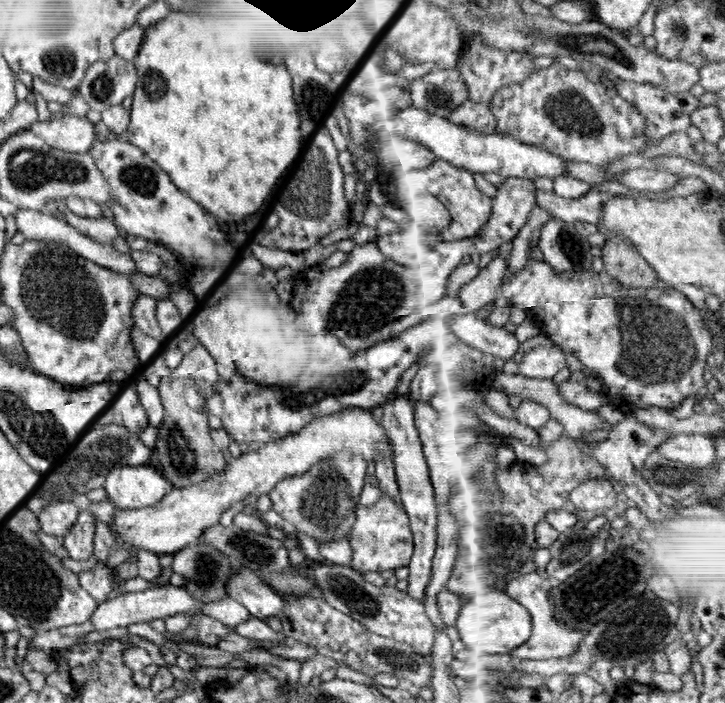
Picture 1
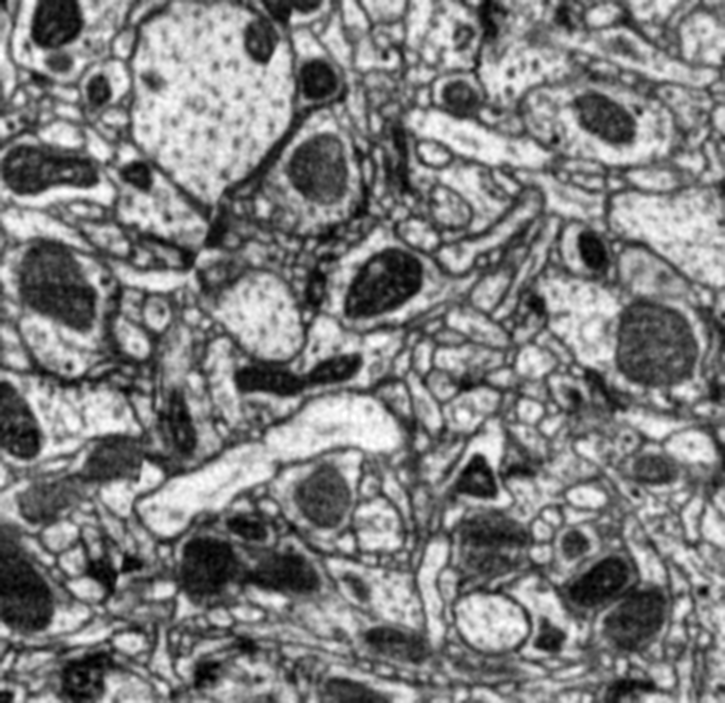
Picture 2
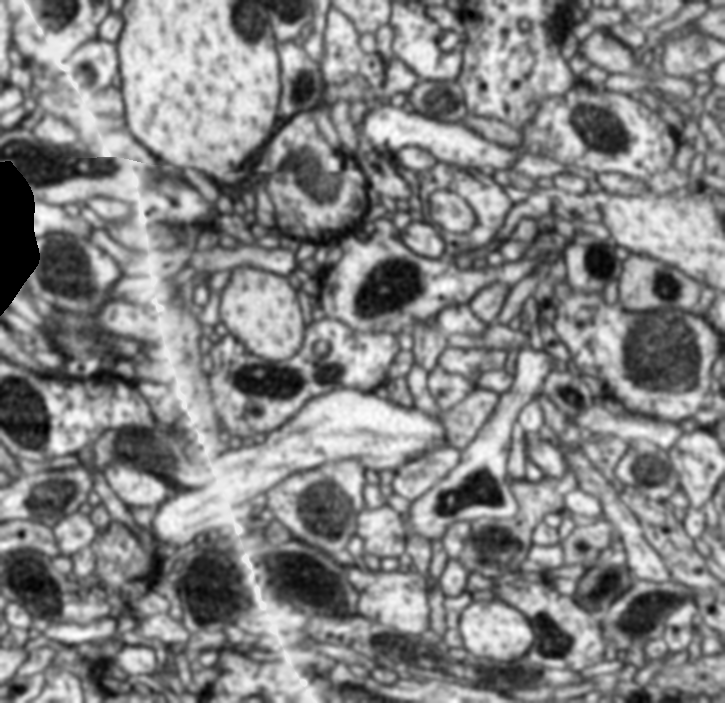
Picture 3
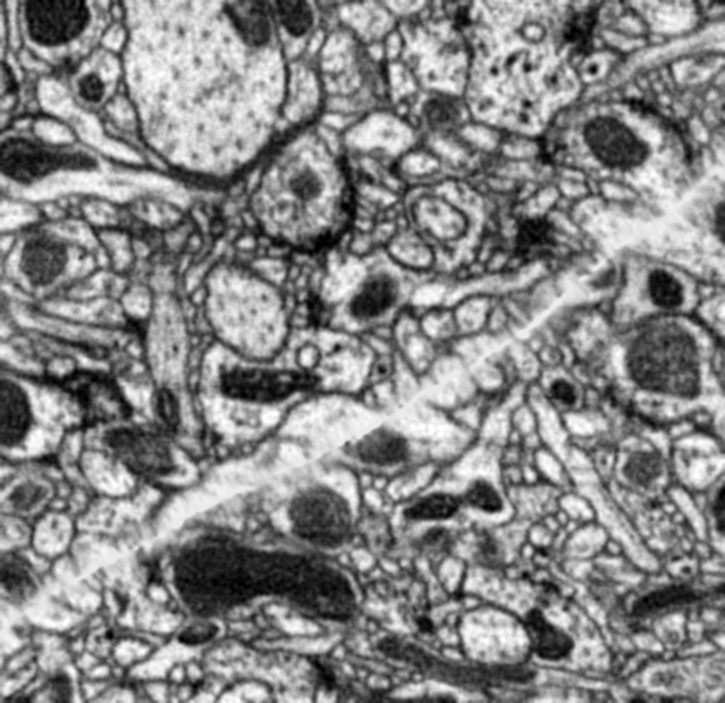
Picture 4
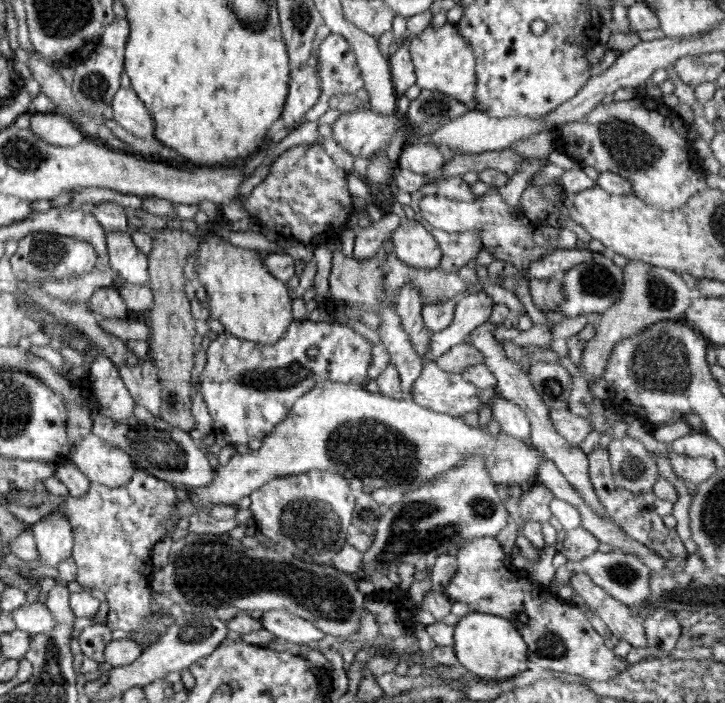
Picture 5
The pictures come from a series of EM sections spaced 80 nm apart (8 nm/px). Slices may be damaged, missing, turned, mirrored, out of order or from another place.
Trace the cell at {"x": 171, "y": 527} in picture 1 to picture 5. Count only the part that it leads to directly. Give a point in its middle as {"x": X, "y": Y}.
{"x": 339, "y": 427}

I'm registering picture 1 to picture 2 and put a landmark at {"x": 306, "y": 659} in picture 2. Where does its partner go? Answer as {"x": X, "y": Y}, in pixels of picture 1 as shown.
{"x": 308, "y": 672}

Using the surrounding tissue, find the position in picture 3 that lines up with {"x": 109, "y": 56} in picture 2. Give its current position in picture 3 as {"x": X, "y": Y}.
{"x": 100, "y": 38}

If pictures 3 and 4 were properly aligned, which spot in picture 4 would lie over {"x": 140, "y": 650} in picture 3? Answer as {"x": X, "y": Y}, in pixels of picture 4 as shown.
{"x": 133, "y": 641}

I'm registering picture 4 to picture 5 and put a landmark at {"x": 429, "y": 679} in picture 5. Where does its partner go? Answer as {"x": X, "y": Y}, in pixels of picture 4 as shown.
{"x": 434, "y": 676}

